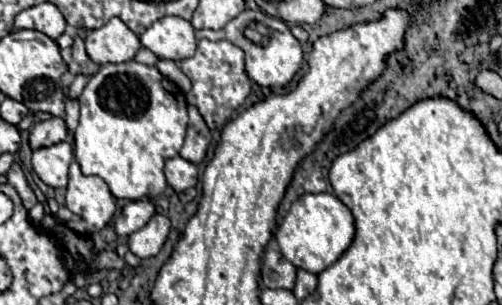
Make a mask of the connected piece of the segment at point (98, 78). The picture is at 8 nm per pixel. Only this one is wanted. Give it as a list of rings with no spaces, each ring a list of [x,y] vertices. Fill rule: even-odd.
[[[135,60],[123,64],[105,64],[93,74],[79,98],[81,118],[75,132],[75,160],[87,176],[99,176],[107,182],[111,194],[123,200],[157,198],[167,188],[163,166],[165,160],[175,158],[183,146],[187,130],[187,102],[185,94],[169,82],[155,66],[139,64]]]

